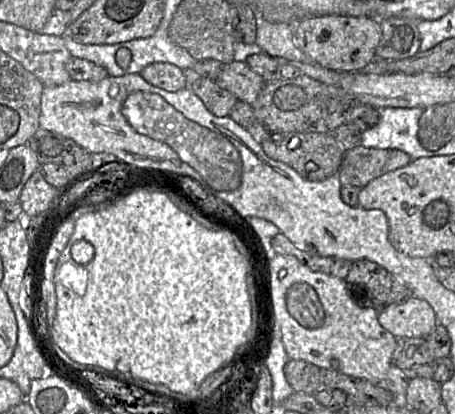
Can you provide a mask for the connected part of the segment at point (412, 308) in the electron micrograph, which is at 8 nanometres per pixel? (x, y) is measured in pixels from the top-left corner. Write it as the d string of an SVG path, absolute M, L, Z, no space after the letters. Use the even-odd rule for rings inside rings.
M417 296L404 303L379 309L378 321L397 339L426 338L438 324L431 305Z

